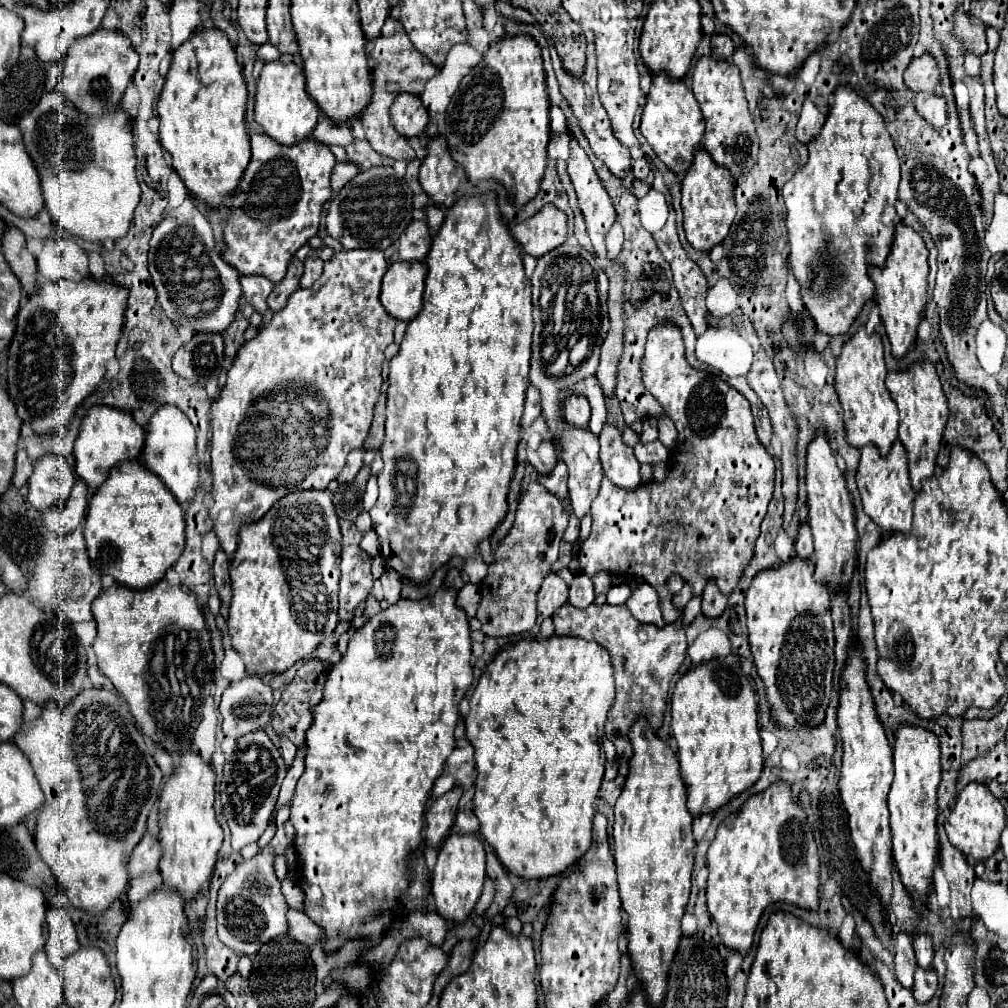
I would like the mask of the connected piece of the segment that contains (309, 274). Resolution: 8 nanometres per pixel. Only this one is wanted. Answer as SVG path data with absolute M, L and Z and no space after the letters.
M308 256L304 262L304 274L300 278L300 286L304 286L304 288L312 286L320 278L322 266L324 266L324 262L318 256Z

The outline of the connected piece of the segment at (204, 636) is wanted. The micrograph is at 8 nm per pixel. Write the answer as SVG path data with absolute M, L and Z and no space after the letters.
M164 578L144 590L114 584L104 588L92 602L92 614L98 626L94 652L100 672L110 678L114 688L120 692L146 738L168 752L184 750L188 742L192 742L196 726L202 720L202 704L210 696L208 684L214 670L210 638L196 598L192 598L184 586L172 586Z

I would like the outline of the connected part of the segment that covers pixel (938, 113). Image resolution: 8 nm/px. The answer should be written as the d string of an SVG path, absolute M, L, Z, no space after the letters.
M918 94L914 98L916 112L922 120L926 120L932 128L942 128L946 124L946 102L936 94Z

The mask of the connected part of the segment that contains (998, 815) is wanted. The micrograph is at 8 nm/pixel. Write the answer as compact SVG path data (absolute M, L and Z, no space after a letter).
M970 782L958 792L954 810L948 814L948 818L944 822L944 828L946 828L950 842L964 856L974 858L974 860L988 860L996 852L1004 826L1006 826L1006 816L1004 816L1002 800L998 800L988 790L988 786L980 784L980 782Z

